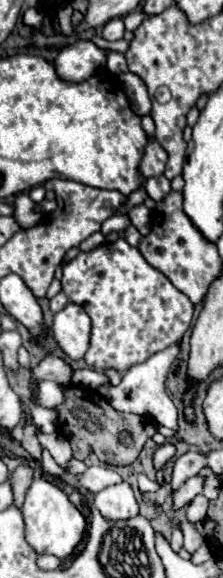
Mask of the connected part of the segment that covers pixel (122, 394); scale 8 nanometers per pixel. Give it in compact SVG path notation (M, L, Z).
M180 341L172 343L170 347L154 353L152 357L148 357L144 363L138 363L134 367L130 367L124 375L122 375L122 383L118 387L114 385L102 385L98 391L108 399L108 403L116 409L116 411L124 411L124 413L136 413L136 415L150 415L156 419L156 423L178 431L178 417L174 415L176 407L170 401L170 397L164 391L164 381L168 375L170 365L174 363L174 359L180 353Z

